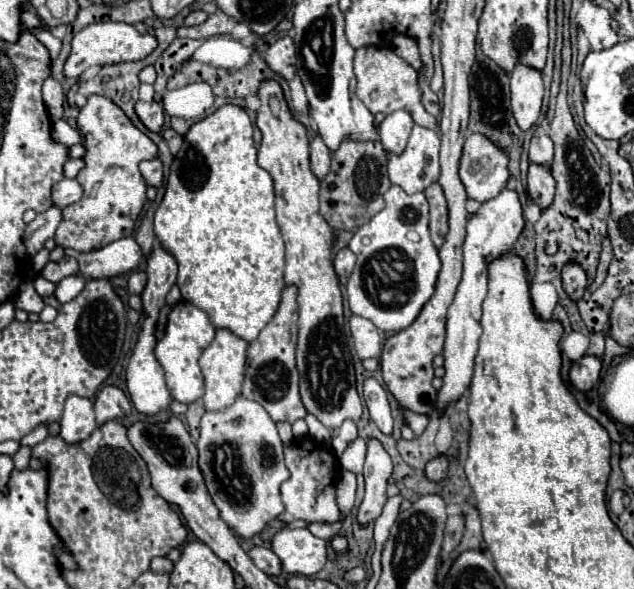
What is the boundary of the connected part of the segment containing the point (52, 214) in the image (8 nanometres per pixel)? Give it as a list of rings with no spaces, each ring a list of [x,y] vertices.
[[[55,205],[43,213],[37,213],[37,217],[27,225],[27,229],[23,233],[23,243],[25,243],[29,255],[35,255],[39,249],[43,249],[47,239],[55,237],[55,231],[57,231],[61,219],[63,219],[61,209]]]

